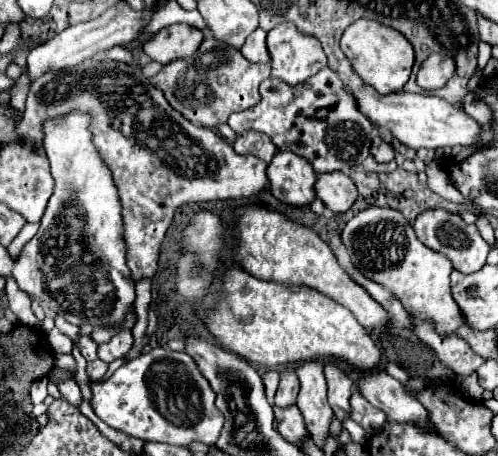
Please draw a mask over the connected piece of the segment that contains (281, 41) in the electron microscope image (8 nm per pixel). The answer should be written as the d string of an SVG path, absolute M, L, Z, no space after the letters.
M278 23L268 31L268 51L272 57L272 77L288 85L304 83L326 65L320 41L296 31L290 23Z

